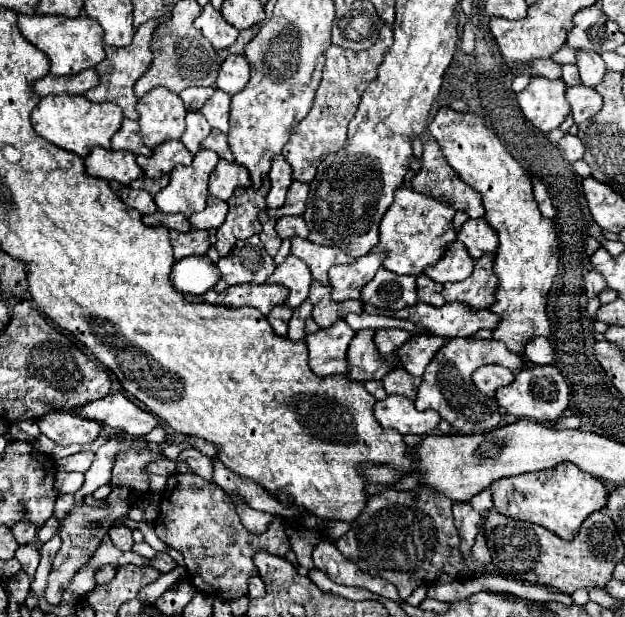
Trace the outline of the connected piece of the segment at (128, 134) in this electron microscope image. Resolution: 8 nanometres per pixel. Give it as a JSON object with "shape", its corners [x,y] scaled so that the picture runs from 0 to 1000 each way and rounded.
{"shape":[[[203,191],[197,194],[197,204],[194,204],[190,217],[181,220],[178,240],[181,243],[206,243],[216,253],[219,250],[229,250],[229,253],[238,253],[242,250],[242,243],[229,233],[229,227],[222,220],[222,201],[213,198],[213,194],[203,194]]]}

